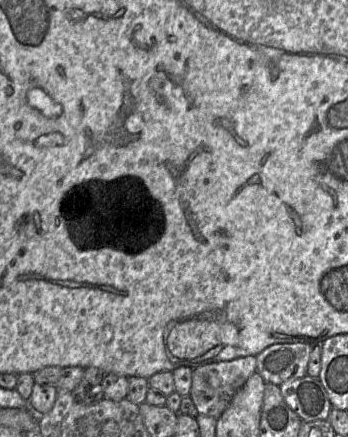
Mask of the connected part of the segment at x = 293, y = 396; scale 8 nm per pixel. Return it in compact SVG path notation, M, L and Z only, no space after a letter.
M305 375L279 385L287 405L302 421L328 419L332 405L319 378Z

